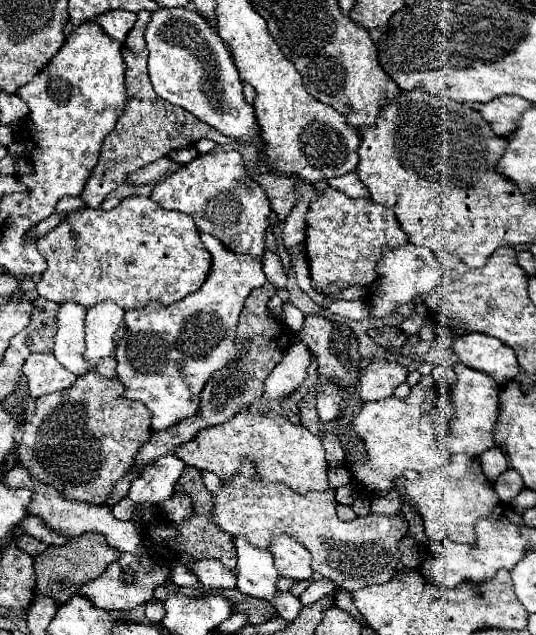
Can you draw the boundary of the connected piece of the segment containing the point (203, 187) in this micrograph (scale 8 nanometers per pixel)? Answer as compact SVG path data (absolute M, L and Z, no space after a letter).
M237 152L197 156L177 172L161 178L151 192L151 200L165 210L189 214L201 232L219 238L235 254L261 258L265 252L265 230L269 226L267 216L271 206L265 190L247 176L243 160L237 160Z

